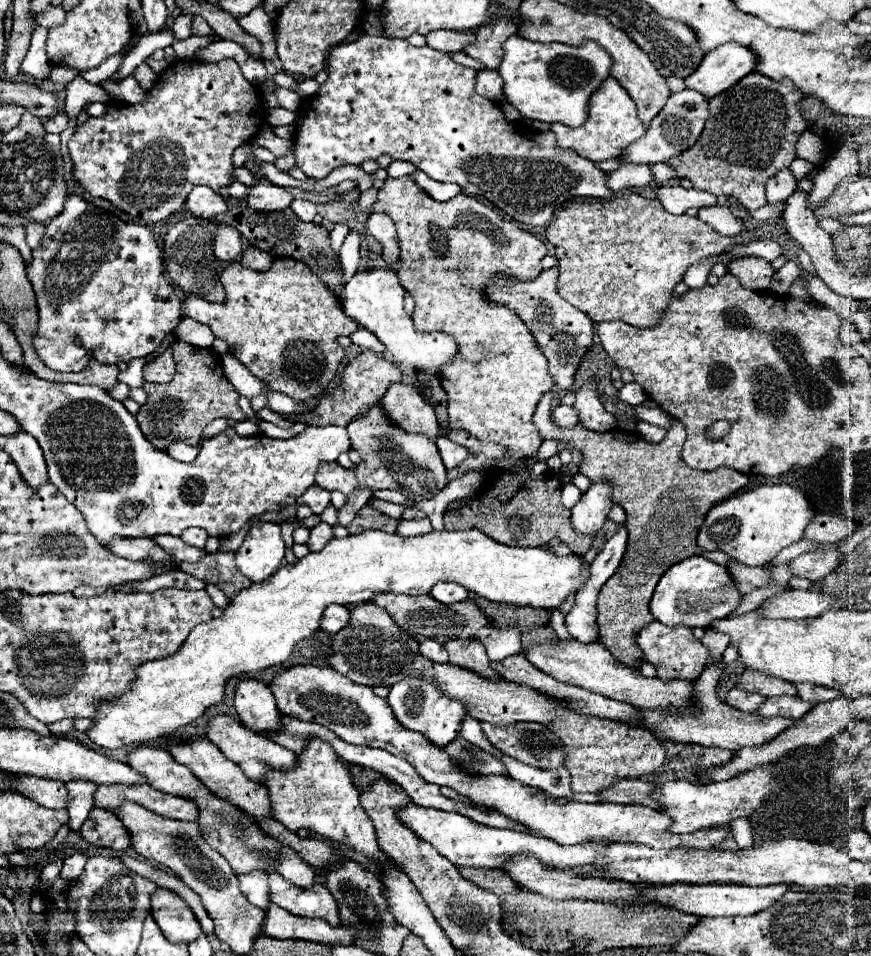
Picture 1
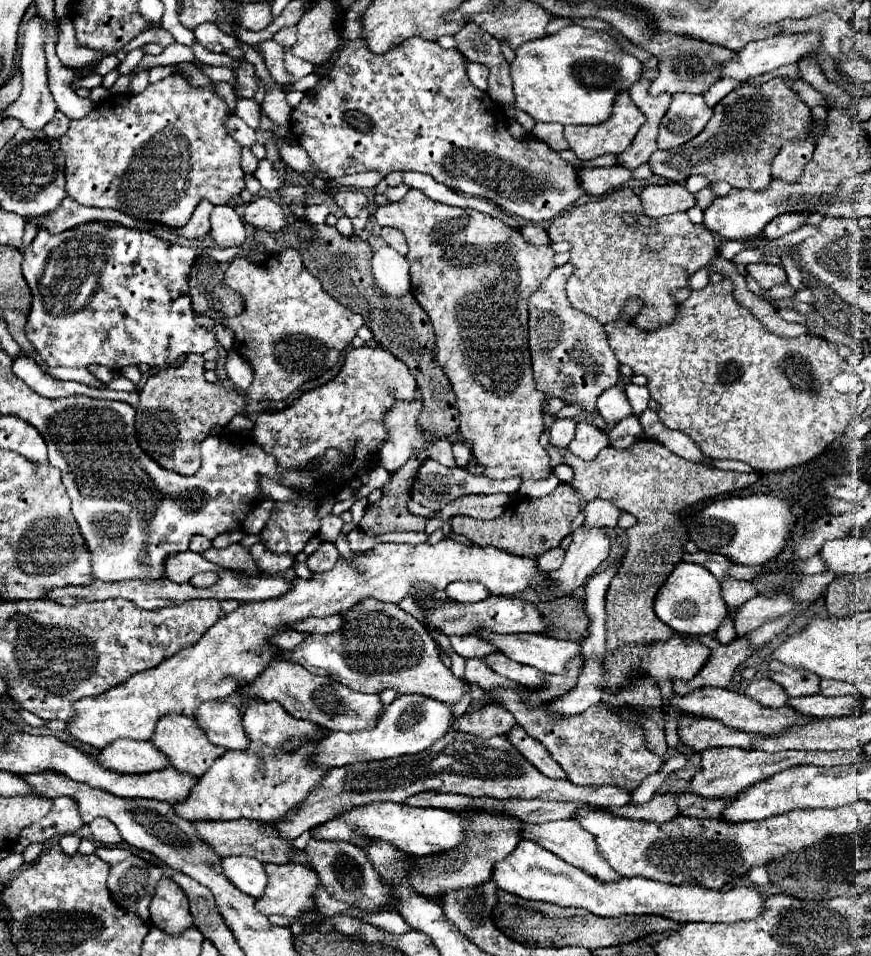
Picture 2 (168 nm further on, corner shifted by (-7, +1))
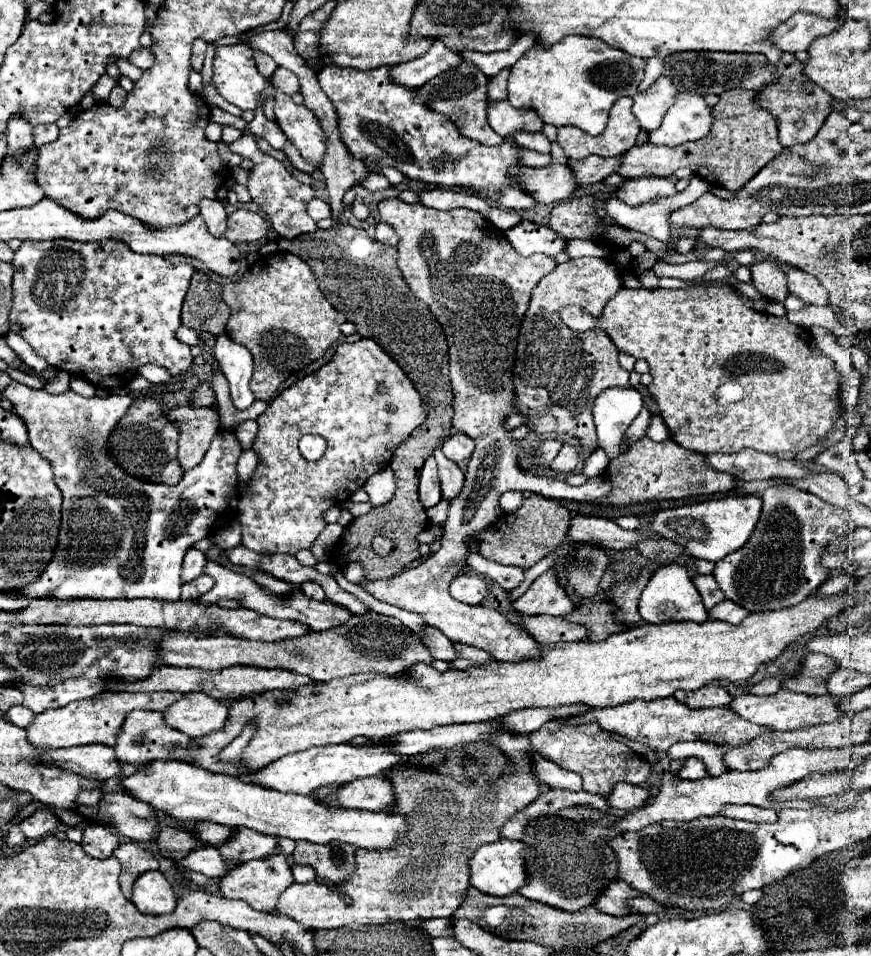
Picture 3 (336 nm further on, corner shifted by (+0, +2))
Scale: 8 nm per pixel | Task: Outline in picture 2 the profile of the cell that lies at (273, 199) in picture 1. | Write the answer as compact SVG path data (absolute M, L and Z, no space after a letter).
M257 197L245 205L243 221L255 229L275 233L285 225L283 205L267 199L267 197Z

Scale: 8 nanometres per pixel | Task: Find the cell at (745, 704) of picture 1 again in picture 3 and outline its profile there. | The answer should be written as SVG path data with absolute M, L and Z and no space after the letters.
M764 678L762 682L758 682L750 688L750 692L756 696L770 696L770 694L776 694L776 690L780 690L778 678Z

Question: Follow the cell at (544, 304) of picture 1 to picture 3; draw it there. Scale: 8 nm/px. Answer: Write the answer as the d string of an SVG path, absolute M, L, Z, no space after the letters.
M576 258L558 264L550 274L546 274L536 288L532 290L528 310L522 320L518 350L516 350L516 406L522 414L528 416L528 426L534 434L554 434L554 436L574 436L582 446L598 448L596 430L592 422L592 404L600 390L610 386L628 386L628 372L618 364L618 350L612 340L598 328L586 332L574 332L560 320L560 310L568 304L580 304L590 316L598 318L602 314L604 304L620 290L620 272L614 264L608 264L604 258Z

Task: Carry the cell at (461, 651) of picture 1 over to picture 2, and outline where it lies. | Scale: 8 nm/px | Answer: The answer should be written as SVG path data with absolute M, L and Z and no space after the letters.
M481 659L467 661L465 679L477 683L483 691L497 695L499 703L515 715L527 735L545 745L549 755L563 767L569 781L575 785L617 785L635 791L641 781L647 775L657 773L665 761L665 755L655 755L645 747L645 735L641 729L631 729L605 707L589 707L585 713L557 719L549 717L543 707L527 709L521 699L521 689L507 677L491 671Z

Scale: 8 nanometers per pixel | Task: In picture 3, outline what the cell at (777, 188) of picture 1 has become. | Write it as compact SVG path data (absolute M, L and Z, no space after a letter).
M788 52L782 54L780 62L776 64L776 74L778 78L772 86L758 90L758 96L762 100L760 104L772 110L772 114L776 114L778 130L780 130L780 144L784 148L794 146L794 144L806 144L816 136L826 116L832 112L832 106L830 106L832 96L824 92L820 86L814 86L814 82L804 74L802 62L798 62L794 54L788 54Z

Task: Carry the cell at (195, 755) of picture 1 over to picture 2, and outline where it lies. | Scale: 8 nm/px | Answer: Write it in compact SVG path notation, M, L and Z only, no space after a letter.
M165 715L163 719L159 719L159 723L155 725L155 731L153 731L153 737L151 737L151 743L163 753L169 757L171 765L179 771L187 771L195 777L201 777L209 767L211 763L221 757L227 749L223 747L215 747L205 735L203 731L199 731L195 719L191 717L183 717L183 715Z

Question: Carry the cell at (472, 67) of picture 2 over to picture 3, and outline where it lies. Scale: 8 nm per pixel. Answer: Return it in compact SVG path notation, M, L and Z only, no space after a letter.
M434 40L434 44L430 46L430 50L426 54L422 54L416 60L404 62L404 64L396 64L390 70L390 76L394 82L410 86L410 88L418 88L424 86L430 78L438 76L444 70L452 70L456 66L460 66L464 60L460 54L448 50L448 46L444 46L444 42Z

